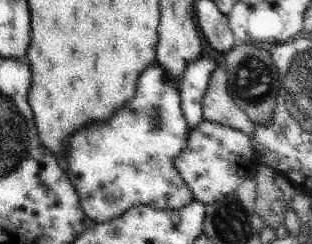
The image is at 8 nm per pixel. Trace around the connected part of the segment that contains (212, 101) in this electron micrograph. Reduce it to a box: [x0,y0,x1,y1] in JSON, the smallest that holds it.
[202,65,256,140]

